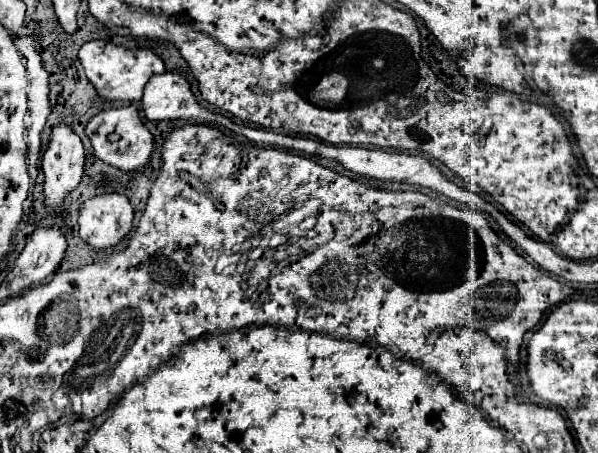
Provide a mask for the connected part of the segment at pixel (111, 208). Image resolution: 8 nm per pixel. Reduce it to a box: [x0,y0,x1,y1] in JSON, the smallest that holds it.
[79,193,133,249]

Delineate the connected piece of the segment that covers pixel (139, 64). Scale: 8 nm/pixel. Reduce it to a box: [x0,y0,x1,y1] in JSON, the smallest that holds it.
[79,41,165,103]

